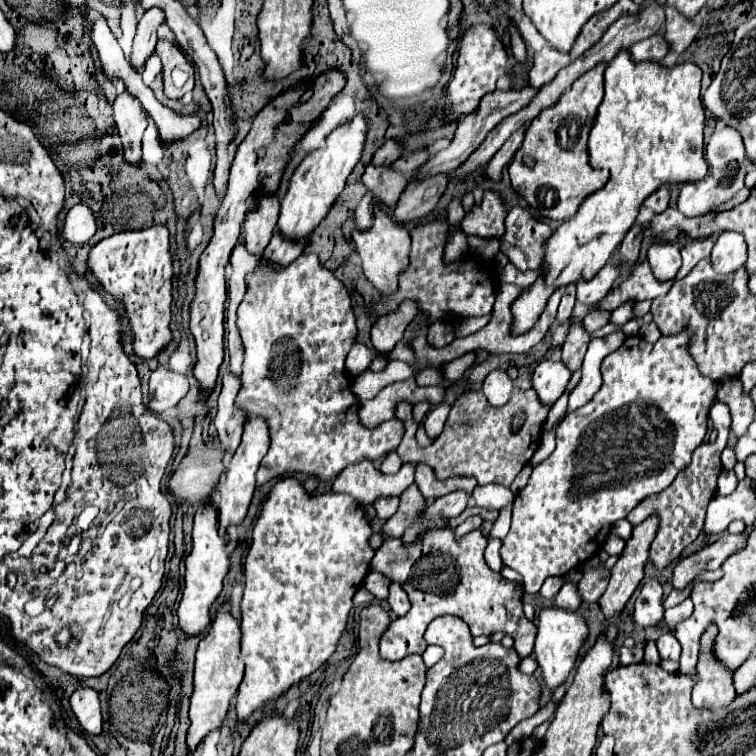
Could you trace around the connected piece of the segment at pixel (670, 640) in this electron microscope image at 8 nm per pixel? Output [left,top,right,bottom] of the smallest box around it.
[658,632,680,660]

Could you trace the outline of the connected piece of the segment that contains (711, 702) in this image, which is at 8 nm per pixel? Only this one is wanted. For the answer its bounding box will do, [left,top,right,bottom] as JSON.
[692,624,736,710]

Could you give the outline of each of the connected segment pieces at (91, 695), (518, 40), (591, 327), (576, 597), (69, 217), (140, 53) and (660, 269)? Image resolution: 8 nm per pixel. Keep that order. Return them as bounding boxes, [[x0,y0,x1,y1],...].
[[70,688,102,736],[510,26,526,62],[584,310,610,334],[554,582,582,610],[62,204,98,244],[132,8,164,68],[648,244,680,280]]

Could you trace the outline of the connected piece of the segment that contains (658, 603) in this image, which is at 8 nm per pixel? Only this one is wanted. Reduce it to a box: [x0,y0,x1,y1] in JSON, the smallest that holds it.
[634,578,664,628]

